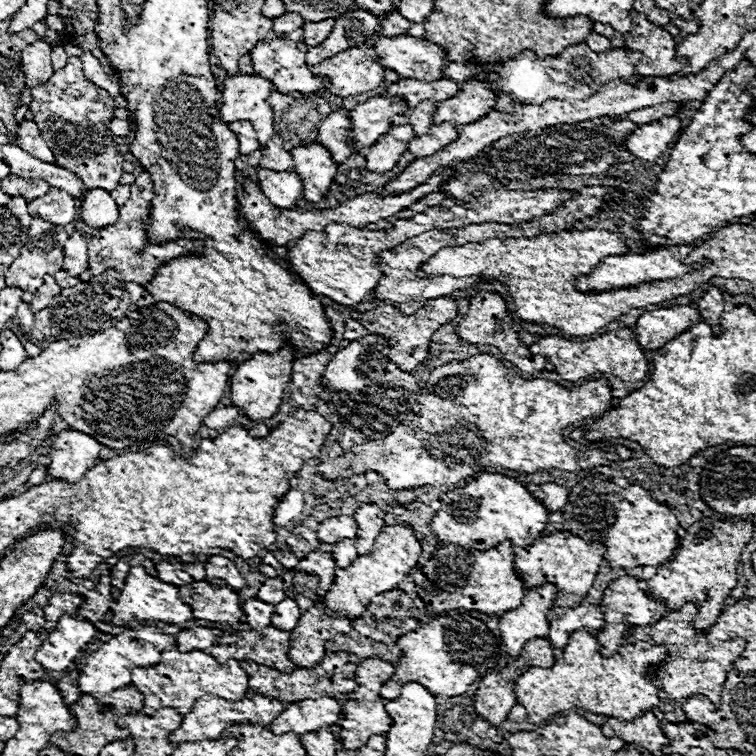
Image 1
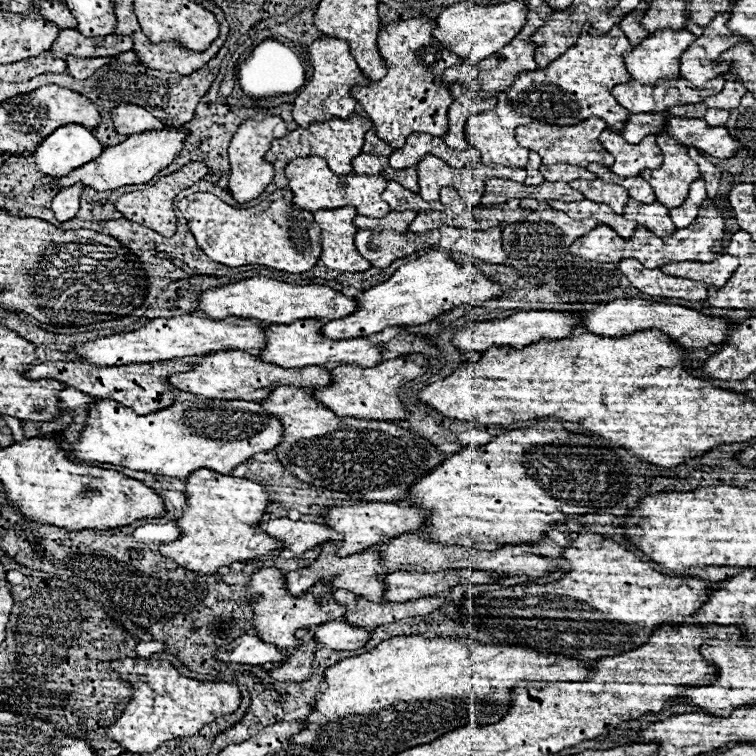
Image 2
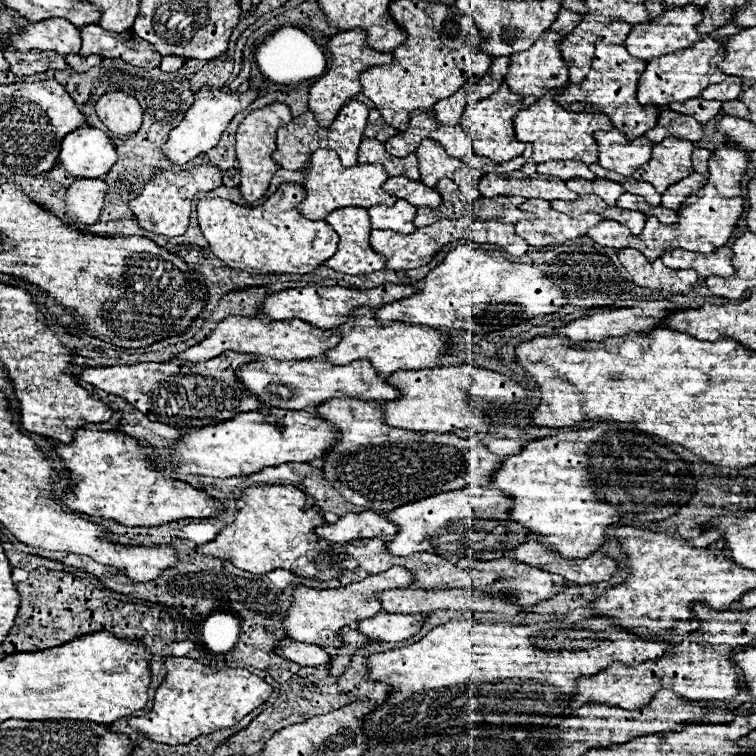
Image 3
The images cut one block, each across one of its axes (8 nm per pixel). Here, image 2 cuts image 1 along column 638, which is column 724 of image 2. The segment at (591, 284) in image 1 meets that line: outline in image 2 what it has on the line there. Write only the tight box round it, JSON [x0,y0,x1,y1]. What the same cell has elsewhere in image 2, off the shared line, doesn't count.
[664,254,738,286]

